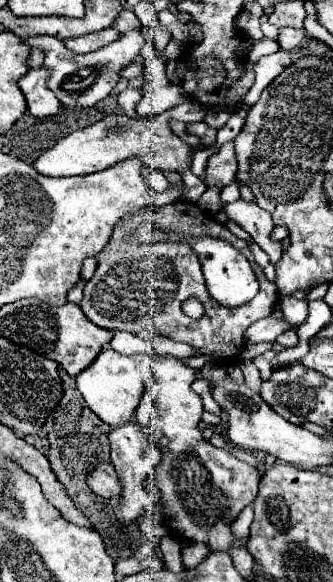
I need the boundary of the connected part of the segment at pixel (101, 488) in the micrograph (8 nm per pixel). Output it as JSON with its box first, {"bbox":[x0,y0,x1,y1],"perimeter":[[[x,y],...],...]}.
{"bbox":[88,464,120,498],"perimeter":[[[100,464],[88,474],[88,488],[102,498],[120,498],[120,484],[112,464]]]}

